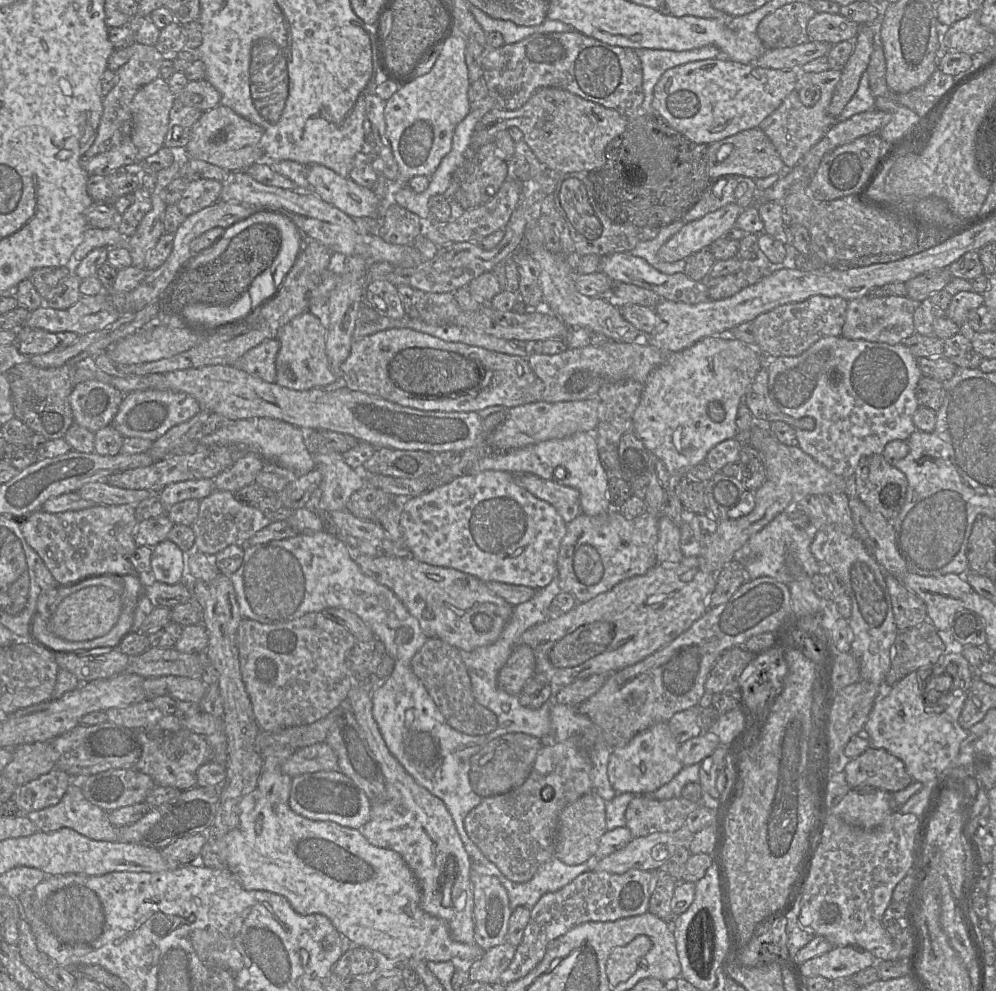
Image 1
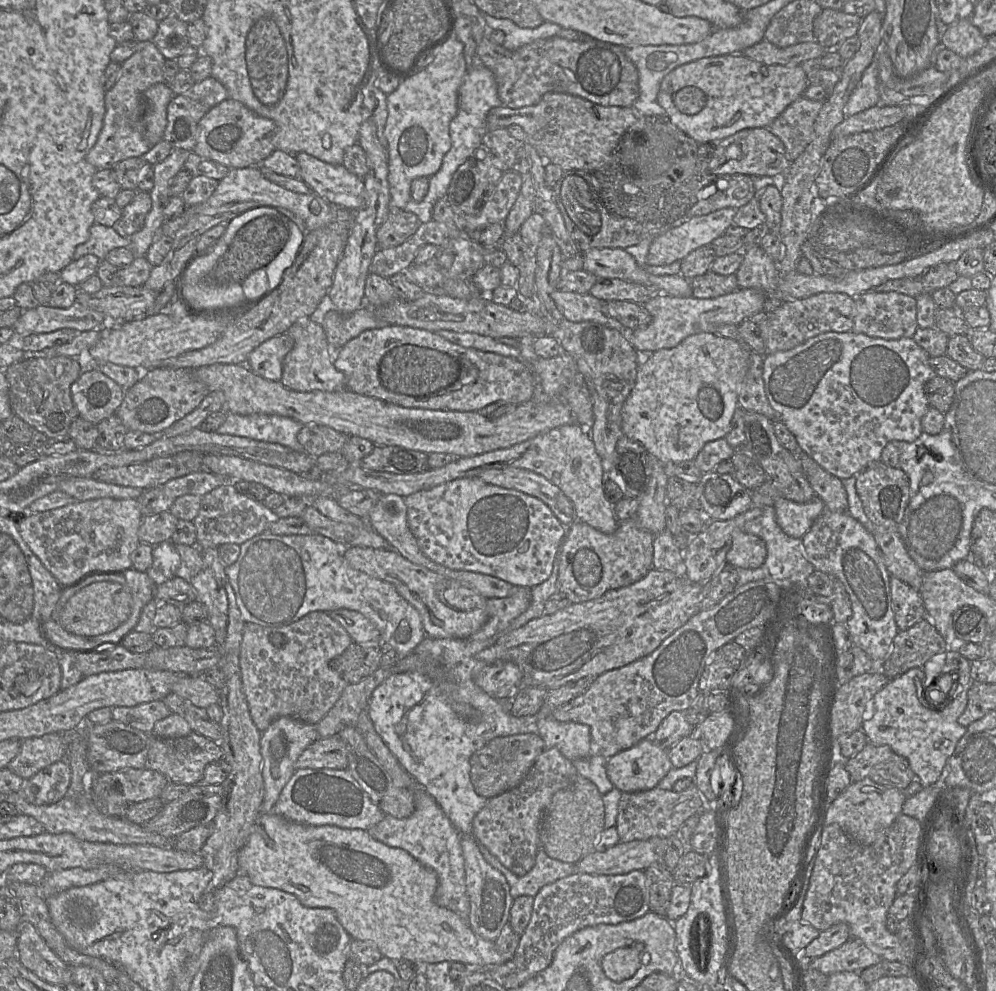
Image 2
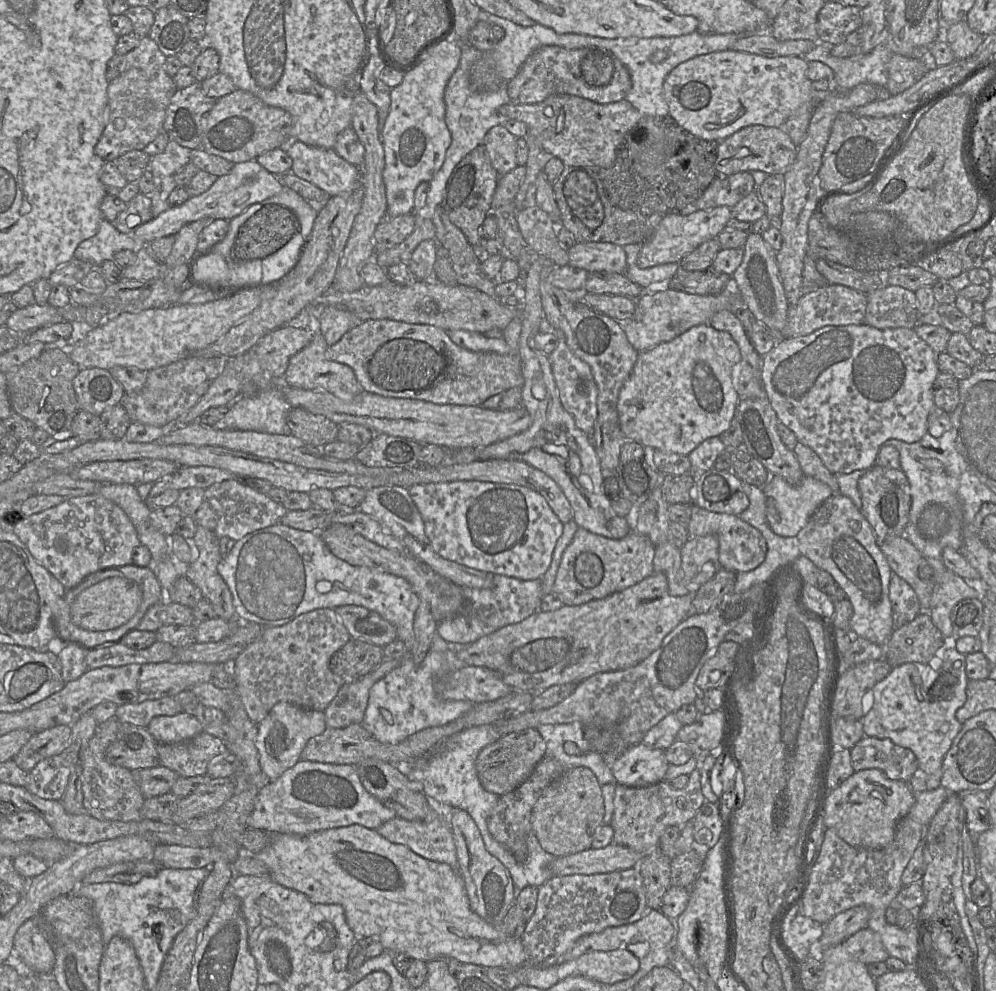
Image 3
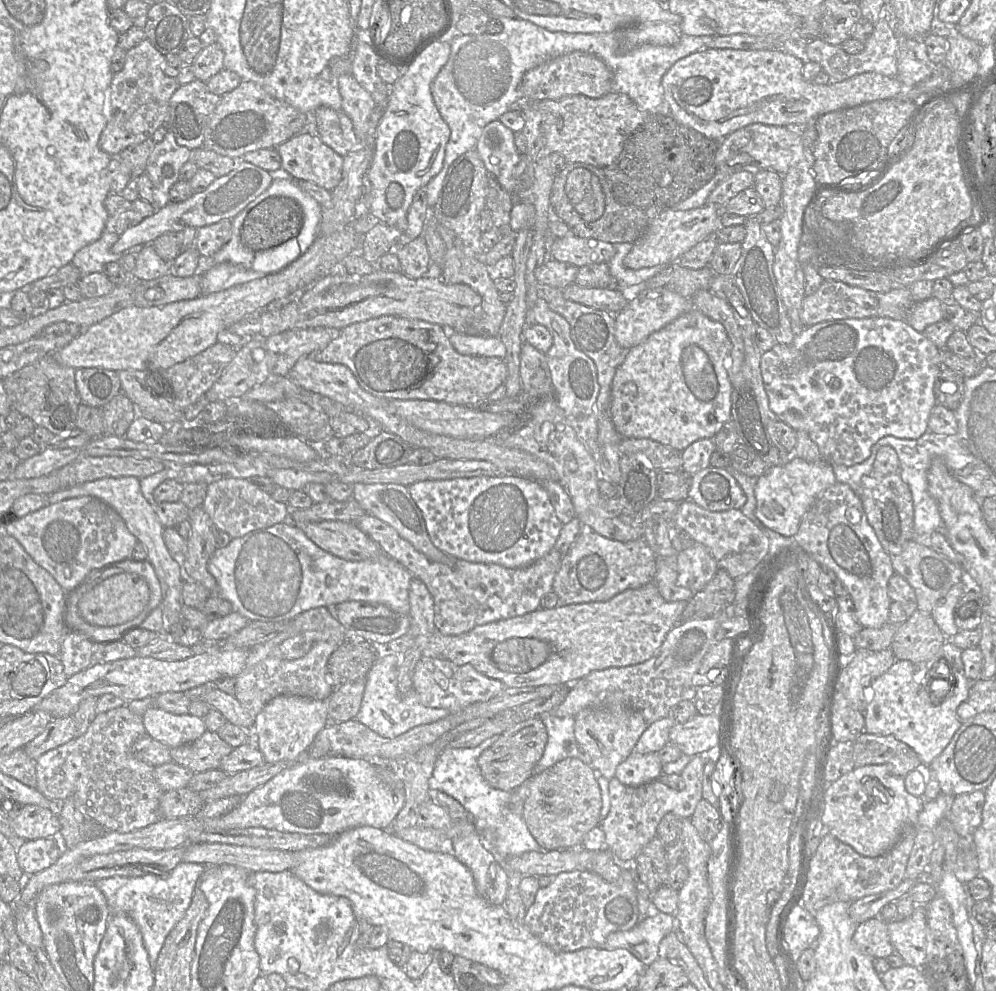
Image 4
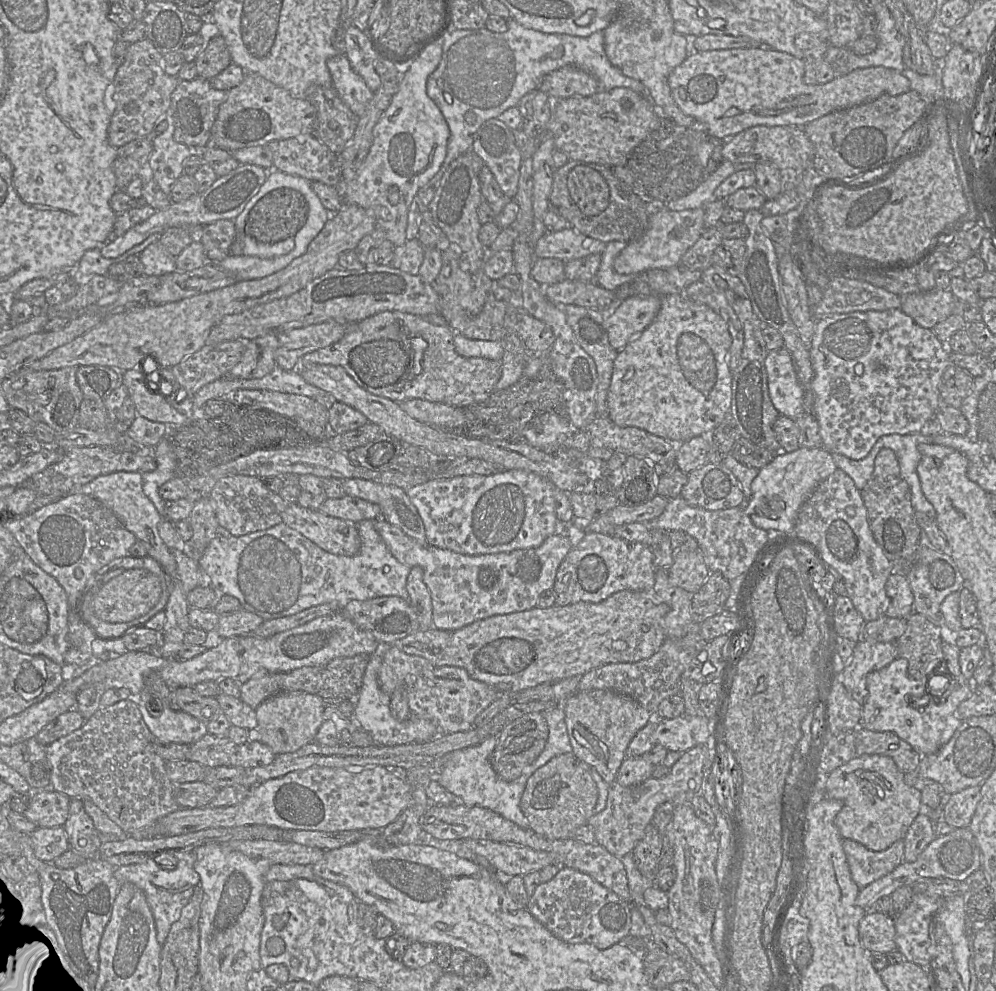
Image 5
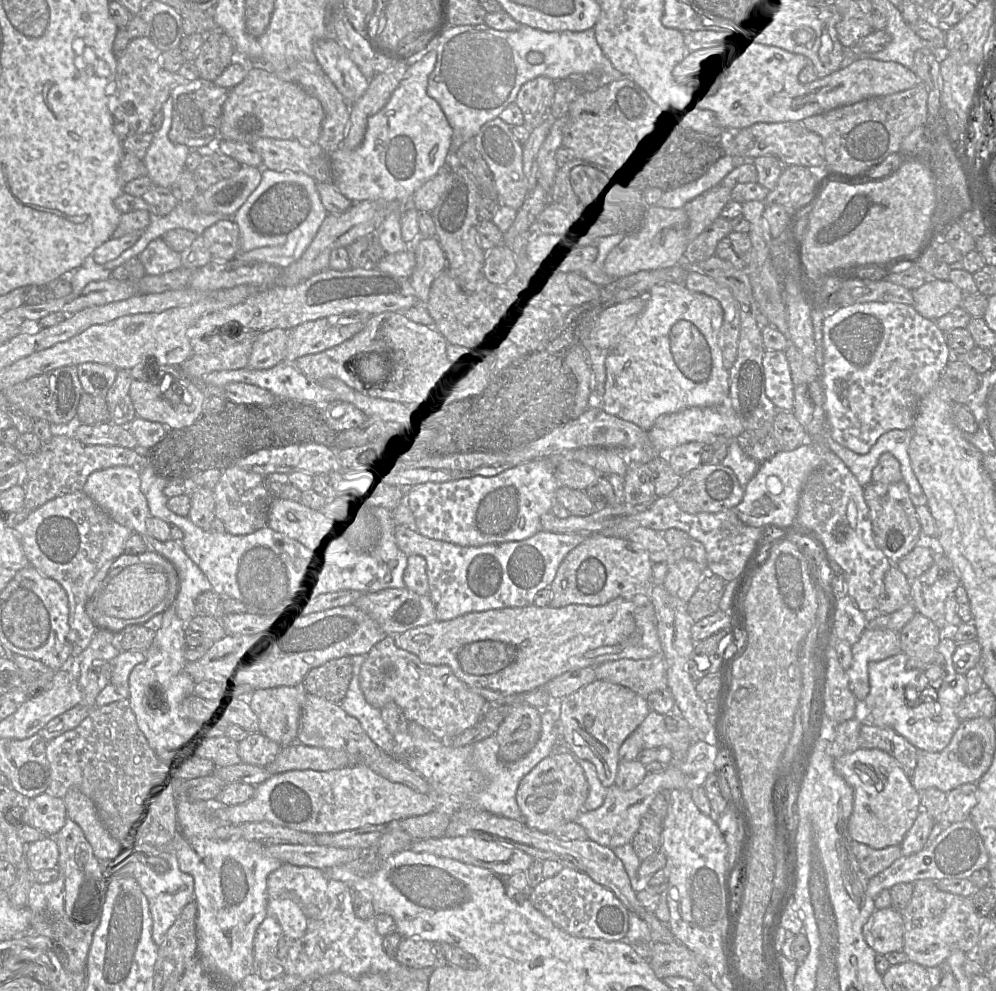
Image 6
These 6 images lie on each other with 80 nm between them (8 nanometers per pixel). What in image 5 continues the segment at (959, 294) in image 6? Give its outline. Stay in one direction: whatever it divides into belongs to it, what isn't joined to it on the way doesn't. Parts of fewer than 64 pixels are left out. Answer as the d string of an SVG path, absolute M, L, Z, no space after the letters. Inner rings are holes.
M951 290L920 291L902 297L901 309L921 327L932 329L953 313L955 301Z

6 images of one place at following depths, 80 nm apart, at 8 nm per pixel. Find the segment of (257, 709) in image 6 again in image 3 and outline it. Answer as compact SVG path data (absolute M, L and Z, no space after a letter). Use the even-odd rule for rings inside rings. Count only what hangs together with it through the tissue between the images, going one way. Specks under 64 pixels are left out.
M278 702L257 725L255 746L264 780L274 781L301 760L301 753L308 741L327 728L323 711L308 710L289 702Z

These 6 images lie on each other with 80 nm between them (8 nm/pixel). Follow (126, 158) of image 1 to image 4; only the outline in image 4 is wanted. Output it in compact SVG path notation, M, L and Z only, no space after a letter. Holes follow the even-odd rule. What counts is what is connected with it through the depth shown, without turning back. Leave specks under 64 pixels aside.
M145 38L127 51L123 68L113 75L111 115L99 139L99 147L112 157L117 157L128 146L151 138L166 122L170 98L180 84L176 78L164 73L164 60L165 56Z

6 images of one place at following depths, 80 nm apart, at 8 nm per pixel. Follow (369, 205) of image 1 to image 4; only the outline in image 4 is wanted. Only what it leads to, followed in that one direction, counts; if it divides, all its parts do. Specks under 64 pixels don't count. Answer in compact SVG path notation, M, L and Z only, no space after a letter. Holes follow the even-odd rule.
M305 130L293 136L276 147L281 157L281 169L296 181L310 181L318 186L332 191L340 182L342 177L343 157L327 146L320 137L312 130Z

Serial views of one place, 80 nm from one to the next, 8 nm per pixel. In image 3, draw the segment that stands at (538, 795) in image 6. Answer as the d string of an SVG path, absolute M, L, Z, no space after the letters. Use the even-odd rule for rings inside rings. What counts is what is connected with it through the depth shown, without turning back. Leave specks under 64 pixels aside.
M587 767L567 769L552 782L535 803L531 832L541 847L555 857L575 854L591 847L595 831L603 824L604 800L597 777Z

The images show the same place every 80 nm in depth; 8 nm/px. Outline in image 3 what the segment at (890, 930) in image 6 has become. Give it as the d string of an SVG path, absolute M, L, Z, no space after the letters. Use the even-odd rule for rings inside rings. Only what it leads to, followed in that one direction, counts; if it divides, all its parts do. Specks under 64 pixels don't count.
M869 927L859 930L841 944L852 958L866 965L885 962L890 956L880 935Z

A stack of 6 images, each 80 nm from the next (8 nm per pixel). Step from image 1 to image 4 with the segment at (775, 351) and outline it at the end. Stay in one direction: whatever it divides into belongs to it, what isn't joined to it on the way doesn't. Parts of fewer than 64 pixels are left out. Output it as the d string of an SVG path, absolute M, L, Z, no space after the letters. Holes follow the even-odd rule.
M824 280L816 292L802 300L801 322L804 327L846 318L878 315L877 293L833 280Z

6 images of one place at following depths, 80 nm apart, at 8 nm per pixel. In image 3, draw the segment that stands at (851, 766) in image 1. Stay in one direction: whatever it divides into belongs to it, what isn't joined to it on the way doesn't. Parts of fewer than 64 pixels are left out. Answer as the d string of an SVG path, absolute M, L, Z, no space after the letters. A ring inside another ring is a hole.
M864 736L851 750L851 764L855 772L878 769L891 780L909 782L918 769L915 754L890 739Z

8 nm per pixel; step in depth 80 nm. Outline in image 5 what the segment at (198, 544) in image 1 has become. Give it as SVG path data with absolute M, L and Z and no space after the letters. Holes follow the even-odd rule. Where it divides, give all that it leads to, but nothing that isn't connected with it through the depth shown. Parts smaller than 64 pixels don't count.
M246 475L226 476L218 479L209 497L214 505L219 526L235 537L265 530L281 523L282 512L287 504L278 494L269 490L262 479Z

